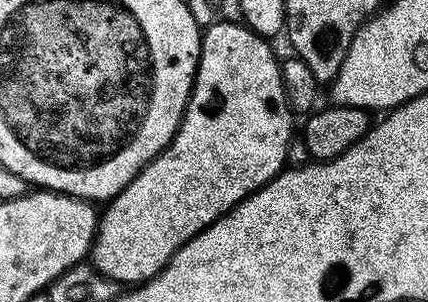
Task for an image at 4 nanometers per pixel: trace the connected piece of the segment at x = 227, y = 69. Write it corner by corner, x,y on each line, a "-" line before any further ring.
218,20
203,31
202,53
198,56
198,73
194,76
194,89
190,92
190,101
186,104
174,140
156,159
149,160
142,167
142,173
136,178
132,178
132,182
128,182
128,186
124,186
124,190
120,190
120,194
116,194
113,200
101,209
98,219
98,234
94,238
92,249
92,267
100,275
113,280
119,286
137,286
146,283
172,259
176,250
180,250
180,246
187,244
193,236
200,234
209,224
216,222
226,212
231,212
243,198
250,196
258,188
263,188
273,176
277,176
287,167
286,155
292,137
295,135
295,117
291,113
289,102
286,101
286,91
282,81
282,65
279,57
274,57
270,44
271,41
267,37
256,34
241,22
233,24
230,20
220,22

